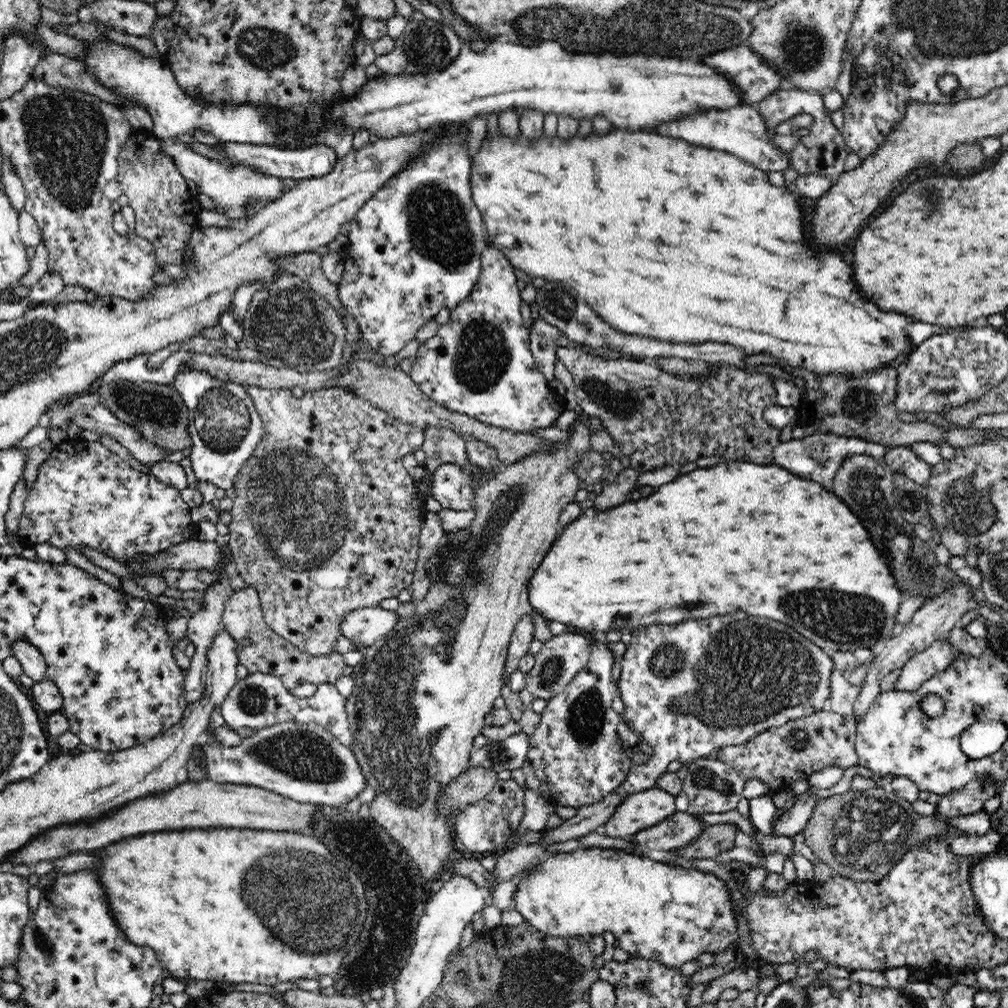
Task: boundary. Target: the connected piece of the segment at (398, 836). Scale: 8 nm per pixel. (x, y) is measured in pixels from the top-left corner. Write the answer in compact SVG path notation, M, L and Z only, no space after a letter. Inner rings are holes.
M579 411L582 415L579 421L569 426L570 438L564 442L553 442L553 449L544 451L536 451L530 453L523 459L517 460L512 464L503 466L500 472L488 478L484 485L480 488L475 487L472 490L474 493L474 508L476 508L474 522L471 522L469 538L464 542L464 559L468 561L468 570L465 580L461 582L461 588L456 585L448 585L448 571L446 564L450 562L450 556L454 554L451 545L445 544L438 548L438 551L429 558L428 565L436 565L439 569L438 578L428 591L426 598L416 605L416 612L410 618L401 619L395 627L388 632L387 635L382 636L373 646L368 647L363 652L363 659L357 665L353 666L353 671L350 677L355 682L353 693L347 698L346 713L350 724L351 733L353 734L353 741L350 746L355 757L359 761L360 768L366 778L367 784L373 786L375 791L384 792L386 796L376 796L369 804L369 816L371 816L382 828L388 831L388 834L394 838L398 845L402 846L412 861L418 865L420 875L426 880L436 880L440 878L440 874L446 870L446 862L454 860L452 857L452 838L454 832L448 826L448 818L444 818L447 813L440 813L438 809L438 802L444 794L446 794L447 784L451 783L452 779L459 777L467 770L468 763L471 760L471 752L476 748L472 746L472 740L476 740L476 736L480 736L481 728L484 727L485 716L490 710L494 710L494 700L501 696L504 688L503 672L506 659L508 658L508 648L510 640L514 633L514 628L518 625L522 616L534 616L534 609L530 604L531 598L528 598L528 580L532 578L534 570L538 568L538 564L542 562L544 554L548 552L548 548L552 546L552 542L556 540L558 528L562 528L560 524L560 512L564 507L576 500L576 492L578 492L578 482L580 478L574 473L574 464L582 458L584 452L592 451L590 445L590 425L588 420L590 417L586 416L584 412Z

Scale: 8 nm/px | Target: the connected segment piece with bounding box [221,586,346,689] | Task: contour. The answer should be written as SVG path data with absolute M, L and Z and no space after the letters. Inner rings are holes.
M246 586L232 594L225 604L221 623L223 628L232 634L232 639L238 643L239 663L246 666L249 673L273 674L283 682L287 689L296 688L302 682L312 682L316 685L334 684L342 676L342 670L346 665L342 655L335 652L318 656L304 654L296 646L274 633L264 621L260 595L253 587Z

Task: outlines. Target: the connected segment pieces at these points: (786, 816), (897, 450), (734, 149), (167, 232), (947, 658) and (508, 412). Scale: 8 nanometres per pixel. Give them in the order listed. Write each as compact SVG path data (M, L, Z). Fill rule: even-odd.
M817 797L798 799L789 809L782 812L776 820L773 820L772 828L774 834L793 837L795 834L801 832L809 823L812 811L815 810L818 800L820 799Z
M892 447L884 460L894 473L902 473L922 487L932 474L932 465L922 461L910 447Z
M744 105L726 108L723 111L720 108L714 108L708 112L688 115L684 120L672 120L672 124L664 124L664 128L658 128L658 132L662 136L674 136L693 145L729 152L751 166L768 173L782 172L790 168L790 159L786 156L786 152L782 152L770 142L766 128L768 127L756 107Z
M134 129L128 140L124 144L120 144L120 152L118 158L118 175L117 181L120 183L122 194L128 197L128 204L135 212L135 235L148 240L152 243L155 250L157 270L163 270L165 264L181 264L185 246L191 241L192 232L198 229L197 216L202 211L197 196L194 196L186 187L185 178L175 168L170 158L165 155L160 146L160 141L154 135L152 130Z
M945 638L936 640L928 649L908 659L901 668L902 672L893 690L916 692L925 680L932 678L936 673L946 671L958 655L960 653L952 646L952 642Z
M486 241L476 286L466 300L452 309L448 322L439 325L436 334L420 344L408 374L422 393L449 411L470 415L481 423L506 431L522 430L522 433L533 434L536 428L555 426L556 419L565 409L562 396L551 390L534 363L528 342L529 328L524 324L520 310L521 290L518 290L516 280L514 266L502 249Z

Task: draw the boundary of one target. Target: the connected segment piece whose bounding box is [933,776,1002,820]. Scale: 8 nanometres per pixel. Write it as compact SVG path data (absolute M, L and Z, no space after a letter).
M987 776L972 780L960 790L941 795L940 801L935 804L933 816L938 820L947 820L981 812L985 800L998 797L1001 788L1002 784L997 784L993 778Z

